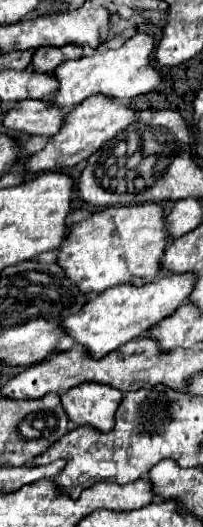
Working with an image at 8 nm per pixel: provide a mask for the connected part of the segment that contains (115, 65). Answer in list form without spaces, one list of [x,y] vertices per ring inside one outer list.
[[[135,34],[121,48],[105,50],[105,52],[95,50],[91,56],[83,56],[73,62],[59,64],[59,68],[55,68],[53,72],[53,76],[59,82],[59,88],[55,90],[49,102],[57,108],[71,108],[81,104],[87,96],[93,94],[103,94],[107,98],[117,98],[117,100],[131,100],[135,96],[151,92],[161,82],[161,74],[151,60],[153,48],[155,48],[153,36]]]

